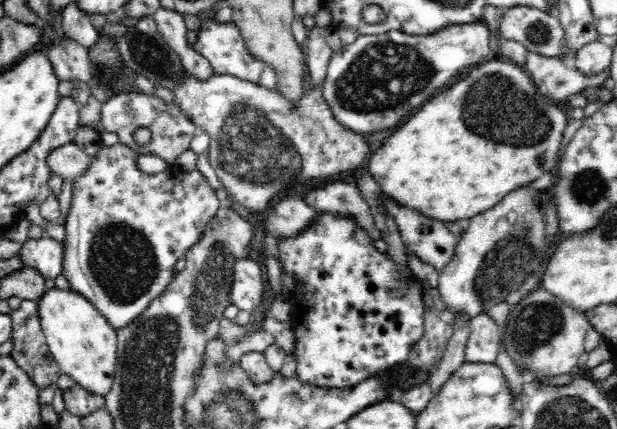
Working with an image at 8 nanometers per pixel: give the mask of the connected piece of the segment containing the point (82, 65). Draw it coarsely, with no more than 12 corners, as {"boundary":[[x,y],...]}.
{"boundary":[[63,35],[47,49],[60,80],[78,78],[106,102],[112,94],[90,76],[85,46]]}

